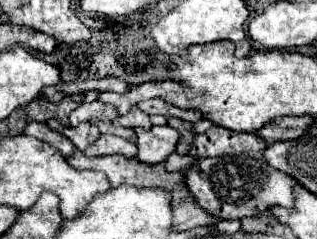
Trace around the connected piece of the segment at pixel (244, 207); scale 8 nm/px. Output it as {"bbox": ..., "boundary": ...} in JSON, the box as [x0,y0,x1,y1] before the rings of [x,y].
{"bbox":[184,154,294,218],"boundary":[[[250,154],[244,156],[218,156],[218,158],[202,158],[184,170],[184,184],[188,192],[196,198],[200,208],[208,210],[216,218],[244,218],[252,214],[262,214],[272,204],[292,206],[292,188],[294,180],[268,166],[268,162],[254,158]]]}

